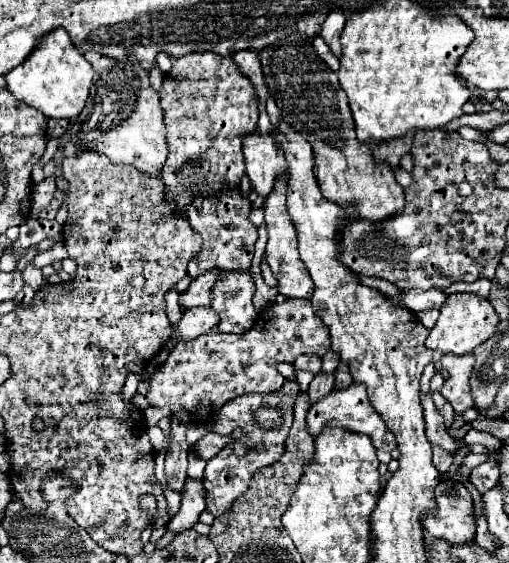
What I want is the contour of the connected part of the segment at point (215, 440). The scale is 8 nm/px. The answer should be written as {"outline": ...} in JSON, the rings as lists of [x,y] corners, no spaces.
{"outline":[[[236,429],[230,437],[224,437],[224,435],[218,435],[218,433],[214,433],[214,431],[210,431],[210,433],[206,433],[196,445],[194,445],[194,451],[202,457],[202,459],[212,459],[222,447],[226,447],[228,443],[232,443],[232,441],[238,441],[242,437],[242,431],[240,429]]]}

